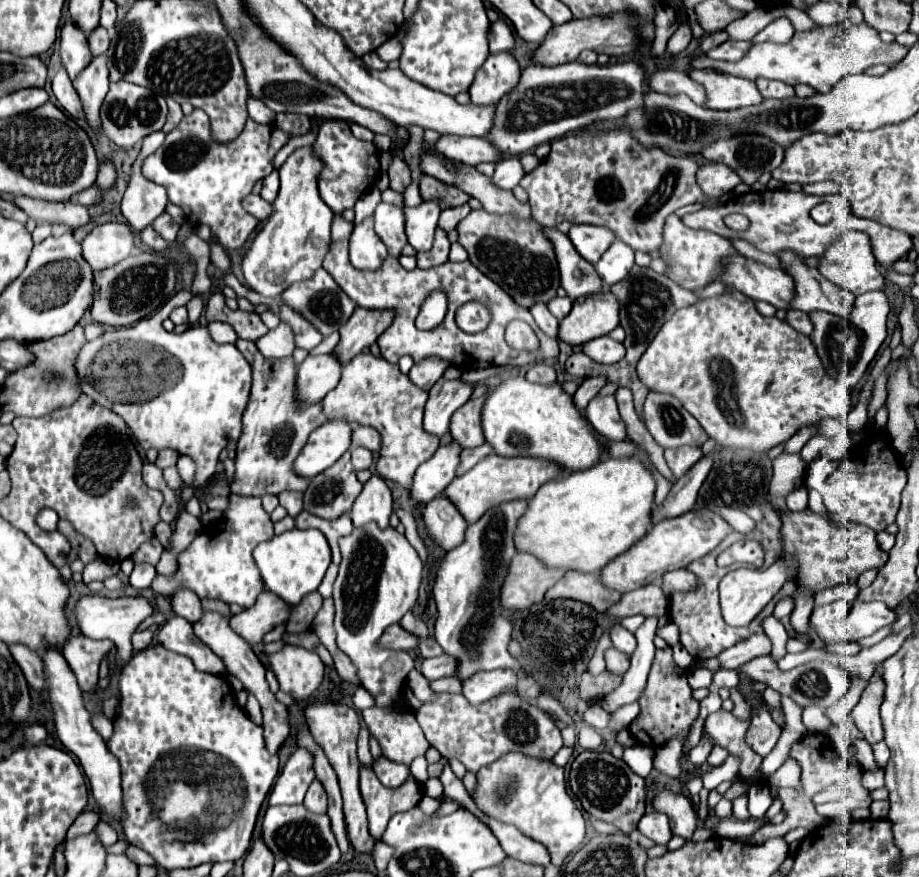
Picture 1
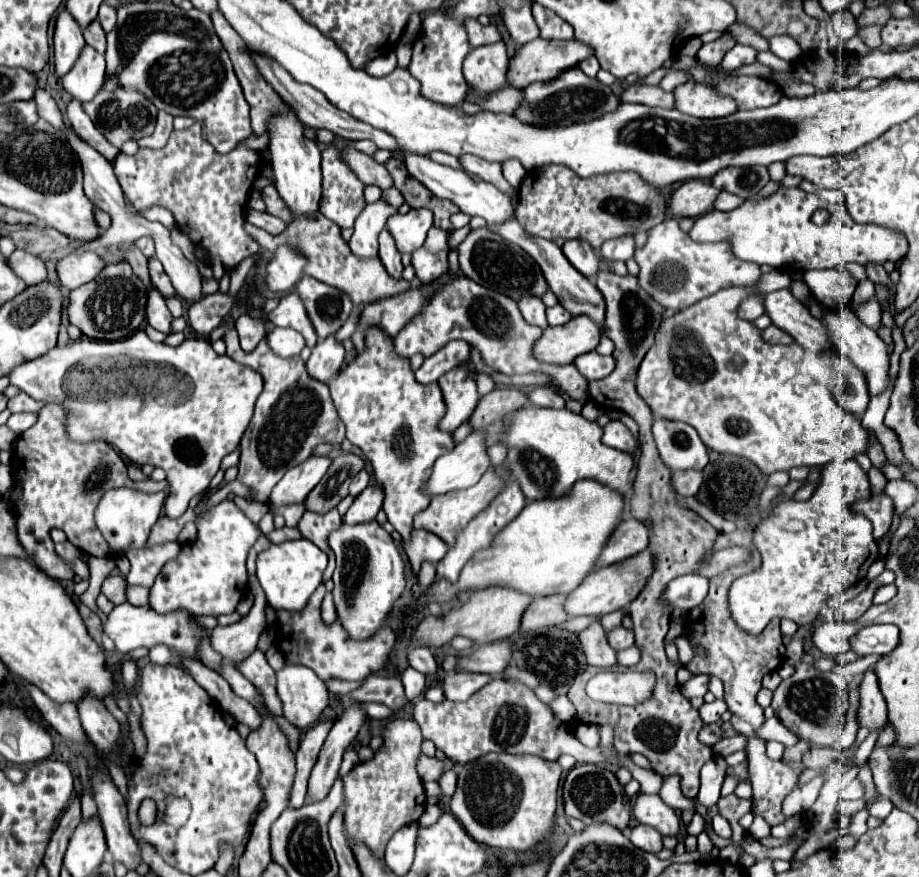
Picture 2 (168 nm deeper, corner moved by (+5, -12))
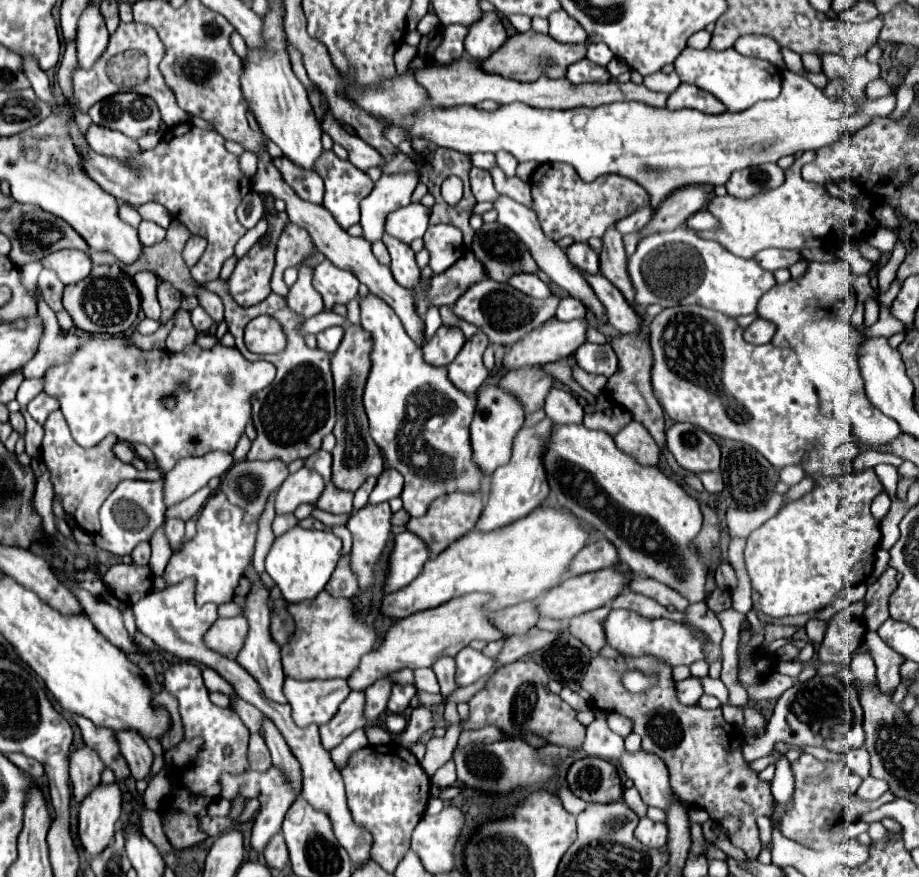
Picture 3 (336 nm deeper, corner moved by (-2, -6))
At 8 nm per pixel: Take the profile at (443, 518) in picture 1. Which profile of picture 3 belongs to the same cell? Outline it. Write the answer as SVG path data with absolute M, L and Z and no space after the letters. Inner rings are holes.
M412 531L396 535L396 545L390 559L390 575L384 585L386 593L410 585L422 573L428 559L430 559L430 549L418 535L414 535Z

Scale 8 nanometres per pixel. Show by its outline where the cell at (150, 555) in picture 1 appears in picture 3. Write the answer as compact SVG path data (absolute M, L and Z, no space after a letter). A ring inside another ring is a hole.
M202 487L200 491L196 491L194 495L190 495L188 499L180 501L176 507L168 507L166 509L166 519L180 519L180 521L188 521L194 517L194 513L204 505L204 501L208 499L212 491L208 487Z

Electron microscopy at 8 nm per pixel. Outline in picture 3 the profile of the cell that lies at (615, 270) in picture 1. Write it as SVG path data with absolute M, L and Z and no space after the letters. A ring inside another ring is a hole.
M644 207L642 211L636 211L632 213L630 217L618 221L614 227L620 235L628 235L628 233L640 233L650 221L650 207Z

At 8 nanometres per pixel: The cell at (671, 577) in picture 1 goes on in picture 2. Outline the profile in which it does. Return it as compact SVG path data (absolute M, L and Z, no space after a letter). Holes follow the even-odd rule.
M683 575L683 577L673 579L667 585L663 599L671 603L673 609L677 607L693 609L701 605L701 601L707 597L707 591L709 591L709 579L701 575Z

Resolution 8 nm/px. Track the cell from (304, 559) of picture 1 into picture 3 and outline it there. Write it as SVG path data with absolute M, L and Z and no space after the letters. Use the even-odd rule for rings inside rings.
M294 527L274 539L270 553L266 557L266 573L274 579L274 583L278 585L288 603L308 601L314 599L328 583L332 571L336 569L340 549L342 541L330 531Z

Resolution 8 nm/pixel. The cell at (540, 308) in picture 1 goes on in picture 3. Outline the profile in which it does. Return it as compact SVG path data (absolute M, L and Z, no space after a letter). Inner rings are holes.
M516 275L516 279L510 279L508 285L512 285L514 289L526 293L528 297L534 299L548 299L552 297L550 287L538 279L538 275Z

